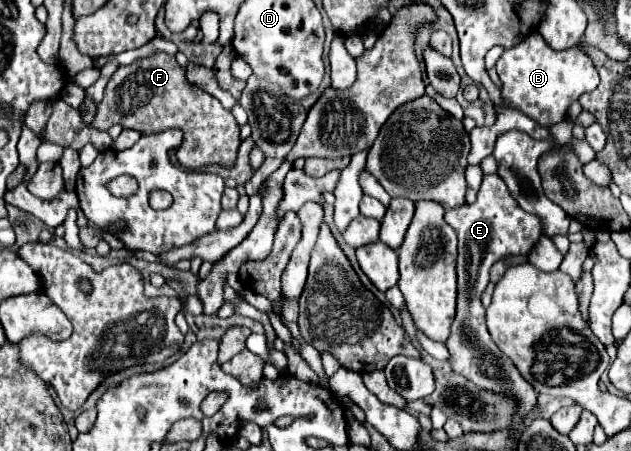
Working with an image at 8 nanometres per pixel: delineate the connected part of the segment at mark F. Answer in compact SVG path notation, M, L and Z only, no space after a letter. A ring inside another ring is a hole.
M155 52L153 56L135 60L129 66L119 66L111 76L91 126L97 130L109 130L113 124L133 128L141 134L181 128L183 142L176 156L185 168L186 162L191 164L191 168L201 168L205 164L231 166L241 144L239 126L233 114L225 110L215 96L207 94L197 84L191 84L185 76L185 68L177 64L175 56L165 52Z

